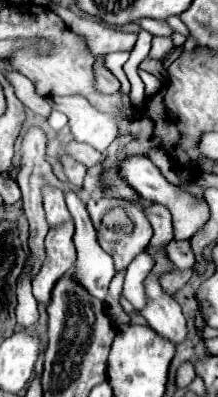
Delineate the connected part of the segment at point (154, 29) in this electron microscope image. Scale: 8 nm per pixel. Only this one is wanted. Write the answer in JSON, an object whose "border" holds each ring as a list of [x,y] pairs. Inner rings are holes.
{"border":[[[144,19],[144,21],[138,21],[142,29],[146,29],[148,33],[152,35],[172,35],[172,27],[166,23],[166,21],[154,21],[154,19]]]}

